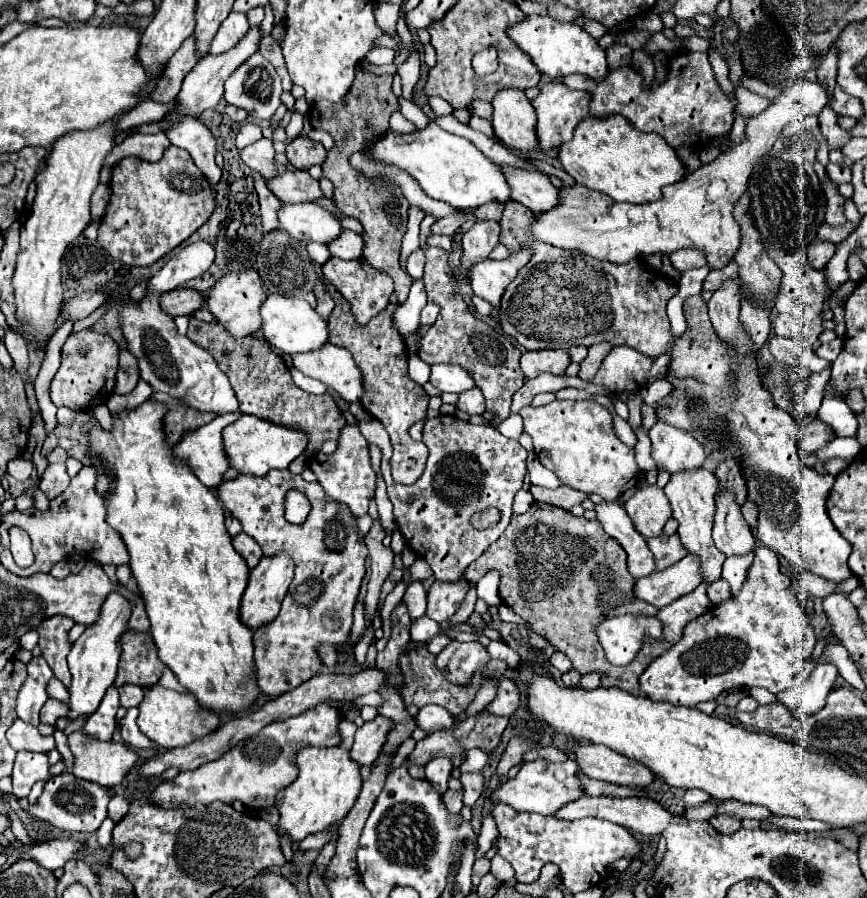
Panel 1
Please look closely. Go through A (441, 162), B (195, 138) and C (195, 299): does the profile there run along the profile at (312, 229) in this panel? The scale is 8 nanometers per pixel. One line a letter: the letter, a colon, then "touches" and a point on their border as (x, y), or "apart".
A: apart
B: apart
C: apart

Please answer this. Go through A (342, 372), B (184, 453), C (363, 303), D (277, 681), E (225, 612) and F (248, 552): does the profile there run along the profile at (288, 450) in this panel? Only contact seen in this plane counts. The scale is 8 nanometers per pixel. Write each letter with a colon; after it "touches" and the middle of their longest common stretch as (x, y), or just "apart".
A: apart
B: touches (222, 440)
C: apart
D: touches (265, 474)
E: apart
F: apart

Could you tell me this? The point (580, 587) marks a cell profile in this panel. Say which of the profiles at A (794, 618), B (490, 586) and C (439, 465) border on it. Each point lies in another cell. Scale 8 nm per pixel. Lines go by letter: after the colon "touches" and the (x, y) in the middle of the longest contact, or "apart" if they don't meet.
A: touches (647, 667)
B: touches (499, 582)
C: touches (487, 546)

